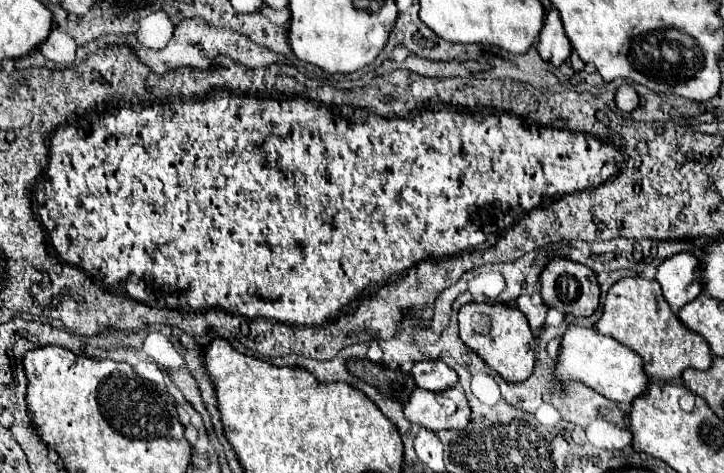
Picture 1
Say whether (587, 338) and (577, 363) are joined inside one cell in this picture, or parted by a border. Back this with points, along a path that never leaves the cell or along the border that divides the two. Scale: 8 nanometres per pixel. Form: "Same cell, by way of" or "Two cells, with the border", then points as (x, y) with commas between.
Same cell, by way of (577, 350)

